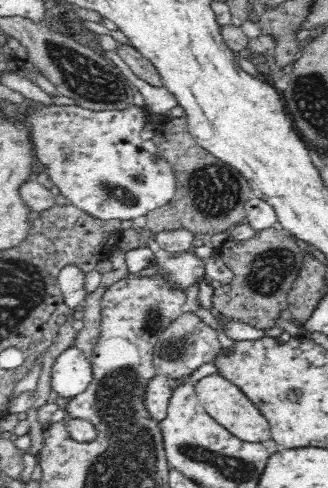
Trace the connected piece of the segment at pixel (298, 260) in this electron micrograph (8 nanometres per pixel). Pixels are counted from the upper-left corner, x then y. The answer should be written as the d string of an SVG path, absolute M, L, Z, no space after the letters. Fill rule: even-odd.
M279 227L256 232L248 241L227 240L221 248L221 258L234 273L230 283L213 289L210 299L228 320L250 324L255 329L278 328L282 311L288 309L287 294L298 273L304 267L304 245ZM219 305L238 305L220 307Z

